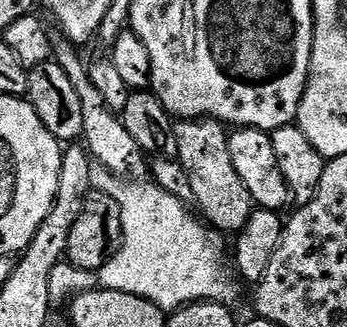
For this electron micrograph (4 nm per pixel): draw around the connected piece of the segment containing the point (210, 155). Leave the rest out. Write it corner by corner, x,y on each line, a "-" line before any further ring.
182,119
175,124
174,134
178,152
176,160
182,164
184,171
188,171
193,204
198,205
197,212
204,218
205,224
211,230
219,229
222,233
241,233
256,206
248,195
248,187
244,187
244,182
236,172
232,155
228,155
227,126
209,119

